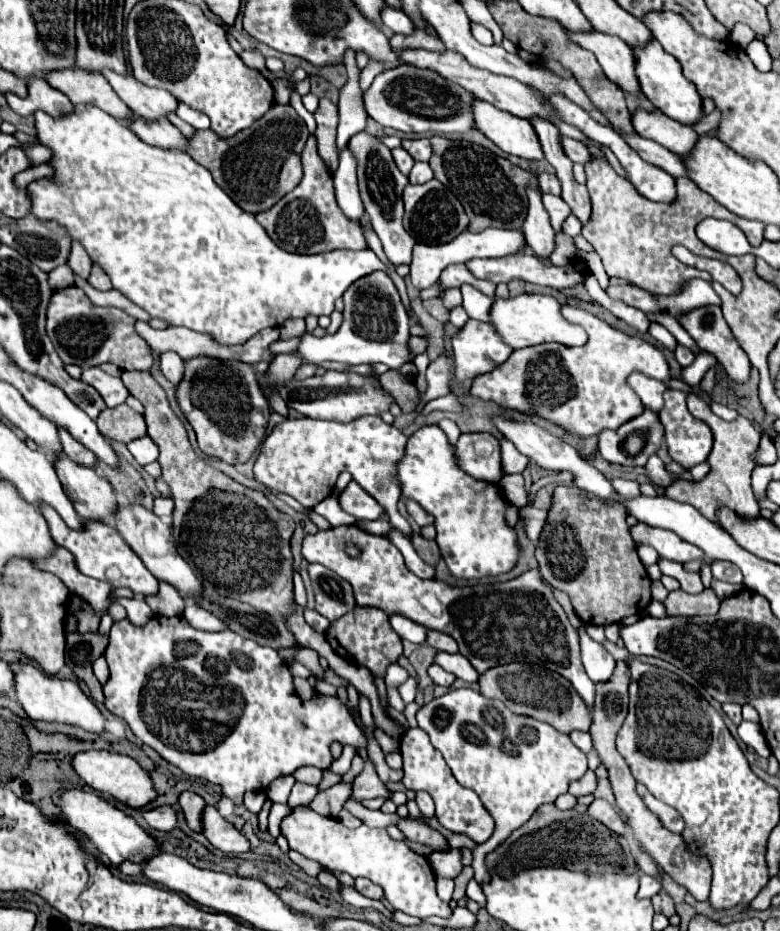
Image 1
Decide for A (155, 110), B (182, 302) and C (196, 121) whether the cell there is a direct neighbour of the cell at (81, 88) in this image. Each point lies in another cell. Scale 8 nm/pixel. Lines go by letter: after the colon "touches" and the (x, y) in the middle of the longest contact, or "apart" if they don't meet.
A: touches (117, 95)
B: touches (102, 111)
C: apart

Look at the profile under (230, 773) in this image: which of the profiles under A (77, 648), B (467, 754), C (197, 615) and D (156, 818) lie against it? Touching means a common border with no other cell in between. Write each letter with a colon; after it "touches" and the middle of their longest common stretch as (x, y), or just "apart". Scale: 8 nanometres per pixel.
A: touches (107, 644)
B: apart
C: touches (200, 629)
D: apart

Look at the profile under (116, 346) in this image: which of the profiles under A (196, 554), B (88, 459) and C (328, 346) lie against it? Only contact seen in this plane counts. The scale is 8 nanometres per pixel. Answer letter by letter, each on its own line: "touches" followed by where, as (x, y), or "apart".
A: touches (136, 370)
B: apart
C: apart

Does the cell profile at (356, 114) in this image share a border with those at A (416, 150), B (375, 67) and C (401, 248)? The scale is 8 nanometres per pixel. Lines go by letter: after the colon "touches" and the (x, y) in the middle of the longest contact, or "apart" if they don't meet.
A: apart
B: touches (359, 83)
C: touches (353, 135)

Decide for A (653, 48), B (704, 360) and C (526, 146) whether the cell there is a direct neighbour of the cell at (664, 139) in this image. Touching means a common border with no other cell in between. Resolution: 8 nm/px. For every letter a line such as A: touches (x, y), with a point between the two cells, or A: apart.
A: touches (672, 118)
B: apart
C: apart

